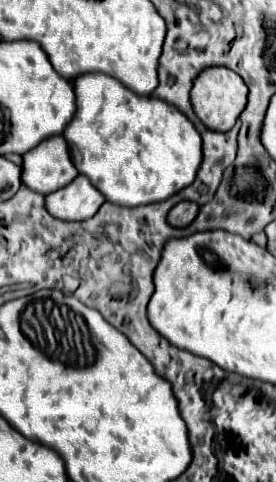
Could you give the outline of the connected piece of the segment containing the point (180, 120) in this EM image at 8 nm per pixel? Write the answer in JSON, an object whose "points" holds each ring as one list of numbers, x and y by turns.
{"points":[[87,74,75,80,75,102,77,112,67,124,63,136,69,144,71,160,79,174,87,176,89,182,105,196,105,200,119,206,141,206,151,202,167,200,171,194,183,190,195,180,201,164,201,136,195,126,177,108,163,100,139,96,125,88,111,76]]}

